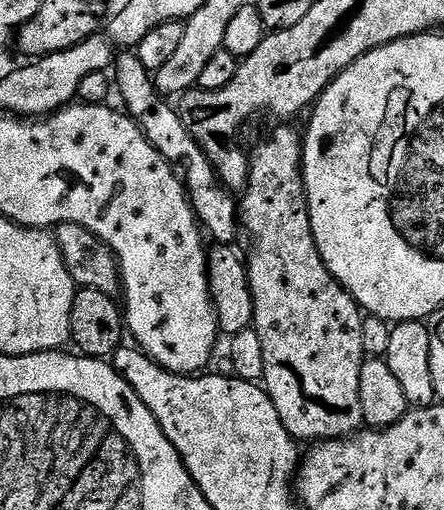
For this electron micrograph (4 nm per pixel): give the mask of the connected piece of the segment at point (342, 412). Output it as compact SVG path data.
M278 124L278 127L259 144L255 150L249 151L250 175L246 180L246 188L240 194L240 226L250 237L250 254L246 263L246 271L250 277L250 291L254 301L253 329L260 336L260 345L264 351L264 376L262 382L266 394L276 404L276 412L280 412L280 420L284 428L299 443L317 444L320 442L331 442L334 438L348 438L357 435L363 429L362 409L360 408L360 368L364 361L362 353L362 319L363 311L349 292L341 286L328 272L320 252L316 248L316 240L312 236L312 220L308 212L308 200L306 189L302 179L302 134L294 131L290 124Z

